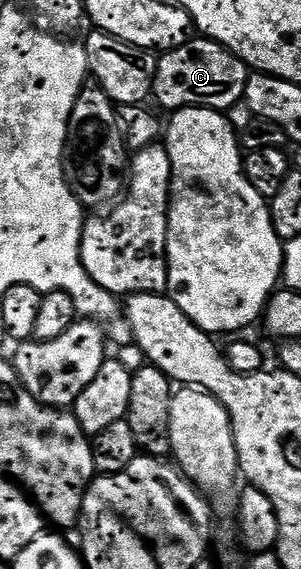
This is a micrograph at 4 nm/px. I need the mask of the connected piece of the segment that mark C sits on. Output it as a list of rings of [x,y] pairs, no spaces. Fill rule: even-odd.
[[[191,38],[184,46],[158,56],[153,99],[162,108],[216,108],[227,110],[246,95],[251,69],[236,54],[215,40]]]

